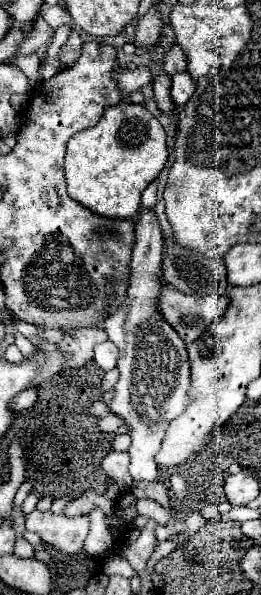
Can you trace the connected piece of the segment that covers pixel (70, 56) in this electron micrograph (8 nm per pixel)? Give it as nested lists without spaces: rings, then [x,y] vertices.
[[[76,31],[70,33],[68,41],[60,47],[60,53],[58,53],[58,59],[62,63],[62,67],[72,67],[76,63],[76,59],[80,57],[80,47],[82,47],[82,39]]]

